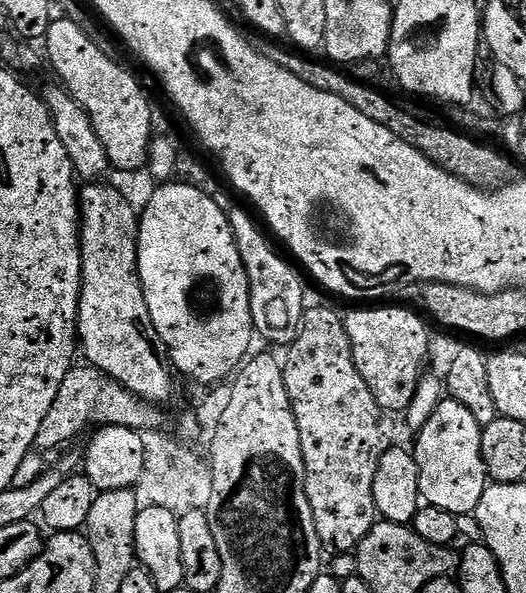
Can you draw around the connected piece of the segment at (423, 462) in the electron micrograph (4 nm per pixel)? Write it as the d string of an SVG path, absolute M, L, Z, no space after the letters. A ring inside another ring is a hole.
M443 398L436 414L424 422L412 445L414 461L420 474L421 499L431 508L448 510L459 518L469 517L478 509L480 498L488 487L488 477L482 457L483 425L472 418L460 402Z

